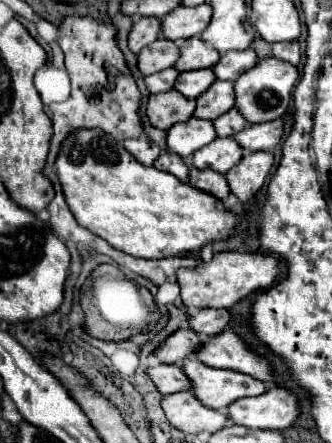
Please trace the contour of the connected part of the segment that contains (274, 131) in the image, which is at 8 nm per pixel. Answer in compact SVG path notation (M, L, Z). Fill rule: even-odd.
M281 119L247 125L243 131L233 135L233 139L243 147L243 151L271 151L281 143L281 137L283 137Z

